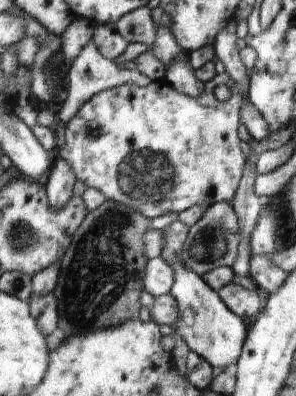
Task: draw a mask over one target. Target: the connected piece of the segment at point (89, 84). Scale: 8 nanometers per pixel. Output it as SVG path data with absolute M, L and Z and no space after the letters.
M93 40L79 52L75 60L71 62L71 70L66 78L66 97L61 102L61 108L57 116L63 124L67 124L85 102L89 102L93 96L99 92L122 86L123 84L137 84L137 86L149 86L153 80L149 76L139 73L136 70L126 70L122 66L117 66L113 60L108 60L97 50Z

